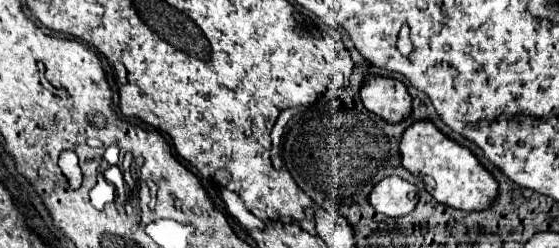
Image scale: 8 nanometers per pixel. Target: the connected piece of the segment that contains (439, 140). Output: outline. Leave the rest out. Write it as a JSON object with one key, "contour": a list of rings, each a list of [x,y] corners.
{"contour":[[[417,121],[409,125],[401,137],[401,165],[419,175],[425,183],[425,189],[439,201],[463,211],[487,209],[497,195],[497,181],[493,175],[479,163],[479,159],[457,141],[443,135],[433,121]]]}

